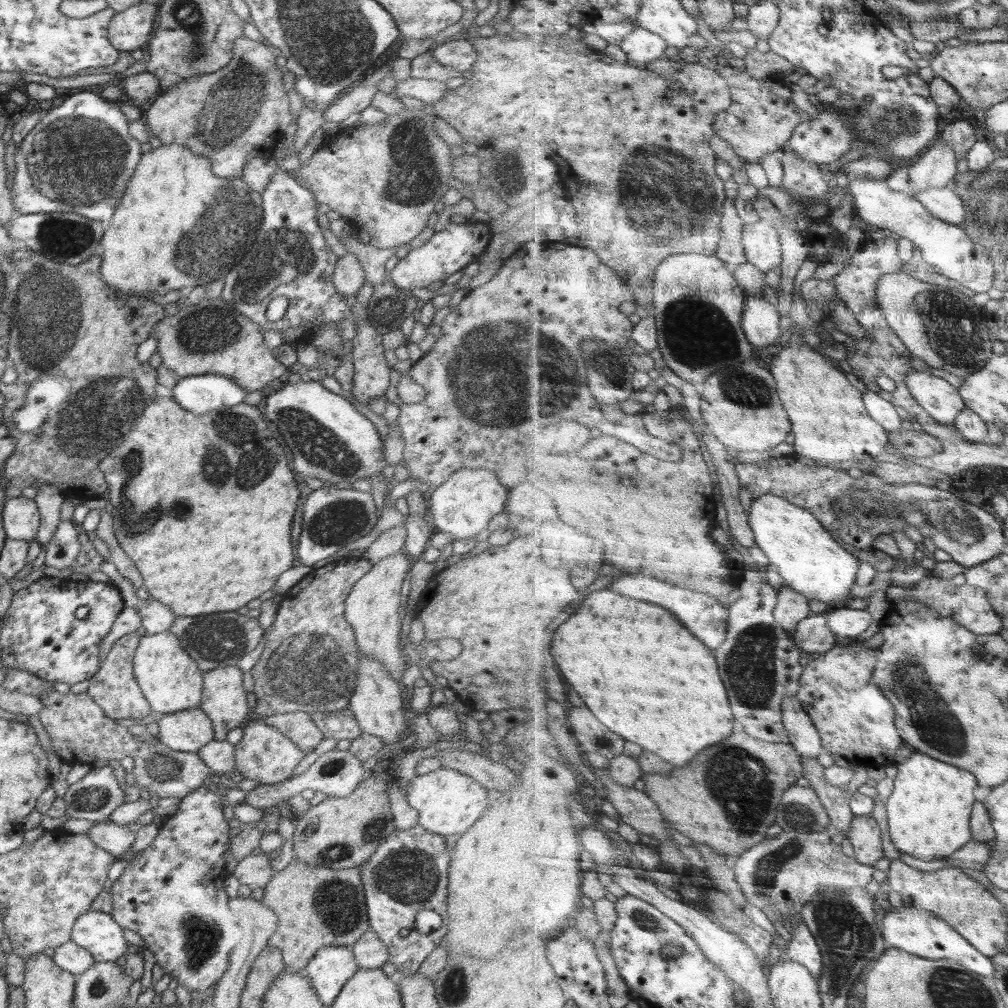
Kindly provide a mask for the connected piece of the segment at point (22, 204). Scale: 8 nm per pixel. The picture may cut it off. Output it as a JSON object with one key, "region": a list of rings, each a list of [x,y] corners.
{"region":[[[77,90],[70,92],[70,98],[64,100],[61,105],[56,107],[51,107],[50,110],[46,112],[44,118],[41,118],[34,128],[31,128],[27,136],[22,140],[20,148],[15,150],[16,156],[16,175],[15,175],[15,186],[11,190],[11,199],[13,200],[14,207],[16,211],[22,214],[41,214],[41,213],[52,213],[52,212],[72,212],[72,214],[80,214],[84,218],[89,220],[96,220],[101,224],[105,222],[110,222],[114,212],[116,212],[116,206],[120,204],[121,198],[123,197],[128,184],[130,184],[130,179],[134,176],[136,172],[136,166],[140,163],[140,158],[142,158],[141,143],[132,138],[129,133],[129,123],[126,119],[126,115],[120,111],[119,103],[105,100],[100,96],[99,92],[93,93],[92,91]]]}

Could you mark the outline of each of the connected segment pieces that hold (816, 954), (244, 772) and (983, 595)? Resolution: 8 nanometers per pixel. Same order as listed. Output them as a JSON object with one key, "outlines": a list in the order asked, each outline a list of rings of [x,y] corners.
{"outlines":[[[[805,921],[797,924],[795,929],[790,928],[793,939],[789,942],[787,954],[789,958],[805,964],[820,980],[823,976],[826,964],[824,964],[823,949],[819,941]]],[[[264,720],[250,721],[243,728],[242,739],[235,744],[236,769],[244,779],[256,780],[262,784],[278,784],[290,779],[296,766],[306,754],[294,744],[282,731],[266,724]]],[[[940,576],[924,578],[914,587],[907,589],[906,586],[890,586],[887,591],[887,600],[890,605],[895,605],[904,599],[914,599],[915,601],[925,602],[930,608],[941,612],[944,616],[952,617],[959,624],[972,628],[972,632],[978,635],[1000,634],[1004,630],[1004,620],[996,612],[988,591],[985,588],[974,586],[970,583],[956,585],[950,579]]]]}

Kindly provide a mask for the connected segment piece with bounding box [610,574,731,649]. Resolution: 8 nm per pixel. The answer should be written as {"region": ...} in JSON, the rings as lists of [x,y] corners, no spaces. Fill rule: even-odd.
{"region":[[[644,574],[622,576],[610,588],[614,592],[624,594],[624,596],[634,596],[634,598],[640,598],[640,600],[648,600],[648,602],[656,602],[656,604],[666,606],[676,616],[680,616],[680,620],[684,624],[688,624],[688,628],[692,628],[692,632],[696,632],[696,636],[700,636],[700,640],[704,640],[710,648],[720,649],[720,646],[726,643],[728,639],[731,611],[718,597],[710,596],[706,592],[696,592],[696,590],[690,590],[690,588],[680,588],[676,584],[662,582],[654,576],[644,576]]]}

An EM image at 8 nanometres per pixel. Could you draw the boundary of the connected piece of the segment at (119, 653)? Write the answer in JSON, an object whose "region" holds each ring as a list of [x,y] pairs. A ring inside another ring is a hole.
{"region":[[[130,632],[114,642],[106,660],[102,664],[98,673],[92,677],[87,694],[104,710],[108,718],[134,718],[139,720],[151,714],[150,704],[144,699],[144,694],[140,691],[137,680],[134,677],[134,654],[140,644],[140,634]]]}

